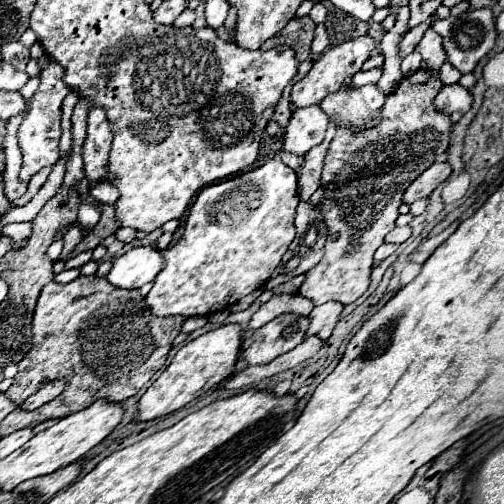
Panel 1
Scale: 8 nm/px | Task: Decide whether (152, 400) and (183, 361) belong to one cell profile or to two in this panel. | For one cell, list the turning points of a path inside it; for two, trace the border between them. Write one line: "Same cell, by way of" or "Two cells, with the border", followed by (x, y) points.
Same cell, by way of (168, 381)

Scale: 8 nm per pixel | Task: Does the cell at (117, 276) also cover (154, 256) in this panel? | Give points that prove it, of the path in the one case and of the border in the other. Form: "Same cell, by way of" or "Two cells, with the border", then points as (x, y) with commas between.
Same cell, by way of (126, 274)

